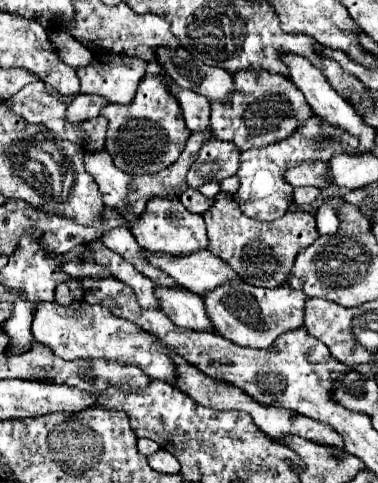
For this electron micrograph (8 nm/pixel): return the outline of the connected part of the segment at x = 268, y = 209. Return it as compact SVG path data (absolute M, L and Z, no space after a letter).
M312 116L310 120L300 124L300 128L292 136L288 136L288 140L280 140L280 144L242 152L238 168L240 188L236 192L236 200L242 212L258 220L276 220L284 216L294 202L294 188L284 180L284 172L302 162L328 162L336 154L356 154L356 140L352 140L352 136L348 136L348 132L344 132L342 128L332 128L330 124L324 124L318 116Z

